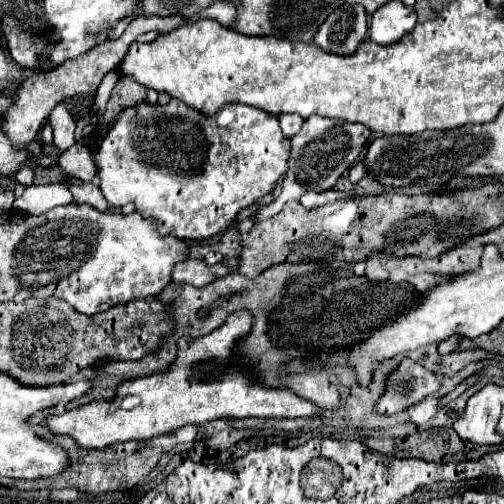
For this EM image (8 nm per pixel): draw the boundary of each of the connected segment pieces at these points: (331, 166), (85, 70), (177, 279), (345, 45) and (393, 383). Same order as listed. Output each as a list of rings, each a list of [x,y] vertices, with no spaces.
[[[309,116],[305,120],[301,132],[291,138],[293,150],[291,150],[289,170],[285,174],[281,194],[271,204],[255,210],[251,218],[263,220],[267,214],[279,212],[289,200],[299,200],[307,190],[315,190],[315,192],[331,190],[333,184],[337,182],[337,178],[347,168],[351,168],[353,162],[359,160],[369,138],[371,138],[371,132],[369,132],[369,128],[365,128],[365,124],[353,124],[347,120],[333,120],[333,118],[325,118],[325,116]]]
[[[139,16],[135,18],[127,30],[123,32],[121,38],[111,40],[111,42],[103,42],[93,46],[89,52],[83,52],[81,56],[73,58],[73,60],[65,60],[65,64],[59,64],[57,68],[53,68],[47,74],[33,74],[17,92],[17,100],[15,104],[3,114],[3,124],[1,124],[1,132],[9,136],[9,140],[13,144],[21,144],[25,146],[29,140],[35,140],[35,136],[39,134],[41,126],[45,124],[51,108],[55,108],[61,100],[69,100],[73,96],[85,96],[85,94],[95,94],[103,76],[107,72],[111,72],[127,54],[127,48],[131,46],[131,42],[137,40],[139,34],[143,32],[169,32],[179,28],[181,24],[185,24],[185,18],[181,16],[169,16],[169,18],[159,18],[159,16]]]
[[[185,260],[185,262],[179,262],[173,270],[173,282],[175,284],[191,284],[191,286],[207,286],[209,282],[221,278],[221,276],[227,276],[231,274],[233,270],[229,268],[229,264],[215,264],[213,268],[209,268],[203,260]]]
[[[347,4],[337,8],[319,26],[315,42],[333,54],[351,54],[367,36],[367,16],[365,8],[359,4]]]
[[[403,358],[401,366],[389,376],[389,386],[377,408],[381,414],[395,414],[421,402],[439,388],[439,378],[411,358]]]

